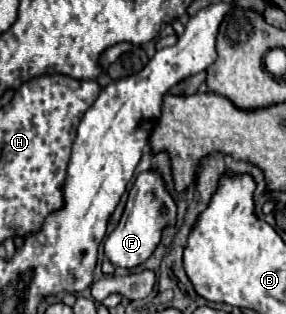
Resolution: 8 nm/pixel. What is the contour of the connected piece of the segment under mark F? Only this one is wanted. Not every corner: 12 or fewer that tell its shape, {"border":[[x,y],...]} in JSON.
{"border":[[155,168],[129,190],[105,256],[143,264],[175,226],[177,206]]}

